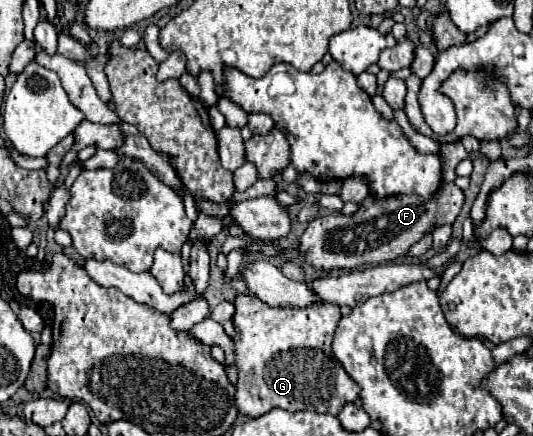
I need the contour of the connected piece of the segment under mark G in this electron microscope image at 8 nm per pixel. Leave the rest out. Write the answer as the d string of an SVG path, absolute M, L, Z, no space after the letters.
M237 296L233 328L235 336L231 338L235 344L235 365L238 380L235 385L235 405L241 414L257 418L267 414L271 408L283 410L315 410L315 412L331 412L339 414L343 404L355 402L359 396L359 386L347 376L339 360L331 356L331 342L337 322L341 318L339 308L331 304L313 304L309 308L271 308L263 304L255 296Z

